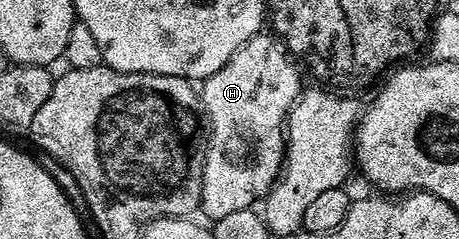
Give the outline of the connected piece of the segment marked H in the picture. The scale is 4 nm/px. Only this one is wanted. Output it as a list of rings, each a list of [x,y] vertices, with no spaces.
[[[259,34],[244,42],[216,74],[201,81],[200,108],[208,121],[209,135],[211,132],[218,144],[230,144],[238,136],[254,144],[254,157],[247,164],[233,160],[226,152],[214,152],[211,156],[209,153],[205,157],[200,212],[207,216],[207,221],[219,220],[236,210],[254,208],[272,191],[286,160],[286,118],[298,99],[295,91],[290,57],[270,34]]]

